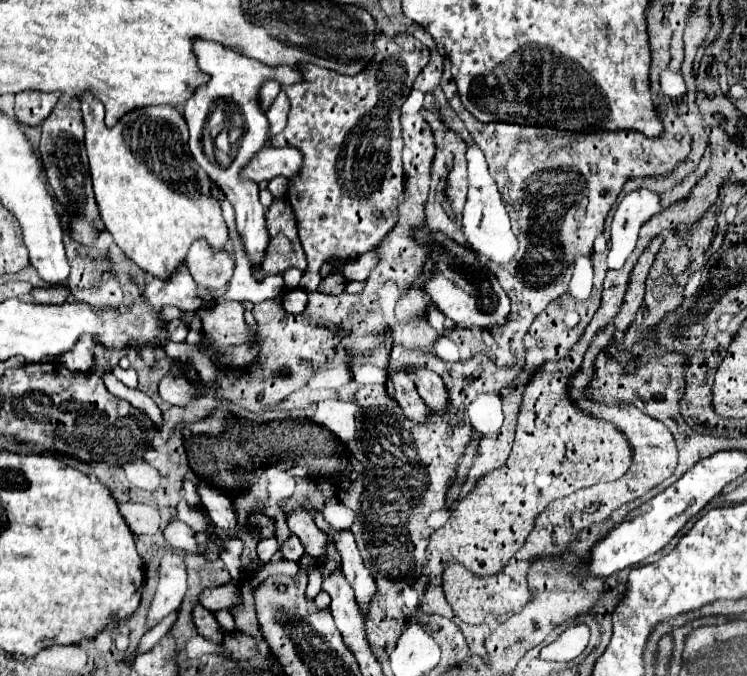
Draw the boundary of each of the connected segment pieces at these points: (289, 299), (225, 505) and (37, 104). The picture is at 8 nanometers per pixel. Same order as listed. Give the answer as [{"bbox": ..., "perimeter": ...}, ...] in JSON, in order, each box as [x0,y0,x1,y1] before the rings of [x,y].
[{"bbox":[284,288,308,314],"perimeter":[[[298,288],[298,290],[288,290],[284,294],[284,310],[288,314],[300,314],[300,310],[304,310],[304,306],[308,304],[308,294],[306,290]]]},{"bbox":[198,482,238,538],"perimeter":[[[200,482],[198,494],[200,494],[202,506],[206,508],[214,526],[220,526],[228,538],[234,538],[238,522],[236,522],[232,500],[226,494],[216,494],[216,490],[208,490],[208,486],[204,486],[204,482]]]},{"bbox":[14,92,58,126],"perimeter":[[[18,92],[14,116],[24,126],[38,126],[46,120],[52,108],[58,102],[58,94],[40,94],[40,92]]]}]

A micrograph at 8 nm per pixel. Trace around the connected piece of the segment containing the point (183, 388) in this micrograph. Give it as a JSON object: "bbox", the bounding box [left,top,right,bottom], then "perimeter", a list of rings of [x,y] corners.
{"bbox":[160,372,196,408],"perimeter":[[[170,372],[168,376],[162,378],[160,382],[160,396],[162,400],[166,400],[168,404],[172,406],[178,406],[178,408],[186,408],[192,398],[196,396],[196,384],[186,384],[186,378],[180,374],[180,372]]]}

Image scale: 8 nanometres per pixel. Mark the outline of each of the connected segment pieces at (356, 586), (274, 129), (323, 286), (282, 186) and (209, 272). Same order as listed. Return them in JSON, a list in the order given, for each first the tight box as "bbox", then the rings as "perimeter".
[{"bbox":[314,514,376,614],"perimeter":[[[314,514],[314,520],[316,520],[316,526],[324,532],[328,532],[334,540],[334,546],[338,548],[338,552],[342,554],[342,572],[348,580],[348,584],[352,586],[354,590],[354,596],[356,596],[356,602],[362,610],[362,614],[368,614],[370,612],[370,604],[372,604],[372,598],[376,594],[376,580],[372,578],[370,570],[364,566],[362,562],[362,556],[360,556],[360,550],[354,542],[354,536],[352,532],[336,532],[324,518],[322,514]]]},{"bbox":[266,92,290,138],"perimeter":[[[282,92],[274,104],[270,106],[270,110],[266,112],[266,118],[270,122],[270,132],[268,132],[268,138],[274,138],[276,134],[280,134],[286,126],[286,114],[288,114],[288,108],[290,108],[290,102],[286,98],[286,94]]]},{"bbox":[318,274,346,296],"perimeter":[[[332,274],[332,276],[328,276],[328,278],[324,278],[324,280],[320,282],[318,292],[320,292],[320,294],[338,296],[338,294],[344,292],[344,286],[346,286],[346,282],[344,282],[342,274]]]},{"bbox":[268,178,288,198],"perimeter":[[[272,178],[268,182],[268,190],[274,194],[274,198],[280,198],[284,196],[284,190],[288,188],[288,180],[286,178]]]},{"bbox":[186,242,234,290],"perimeter":[[[194,242],[190,246],[186,266],[198,286],[210,288],[210,290],[220,290],[224,288],[234,270],[234,258],[230,250],[224,250],[220,254],[212,254],[204,242]]]}]

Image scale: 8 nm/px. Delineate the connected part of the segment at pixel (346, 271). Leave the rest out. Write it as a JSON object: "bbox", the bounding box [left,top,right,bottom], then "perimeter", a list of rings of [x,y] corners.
{"bbox":[342,250,378,282],"perimeter":[[[372,250],[372,252],[368,252],[368,254],[362,254],[360,258],[348,262],[348,264],[342,268],[342,274],[344,274],[346,282],[354,282],[354,280],[364,282],[364,280],[372,274],[372,270],[376,268],[376,264],[378,264],[378,256],[376,256],[376,252]]]}

